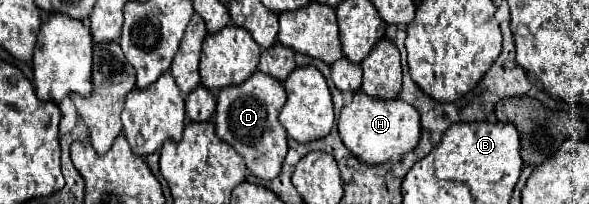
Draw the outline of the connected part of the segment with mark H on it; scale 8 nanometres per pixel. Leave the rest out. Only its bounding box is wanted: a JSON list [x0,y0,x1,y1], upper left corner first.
[338,92,420,166]

